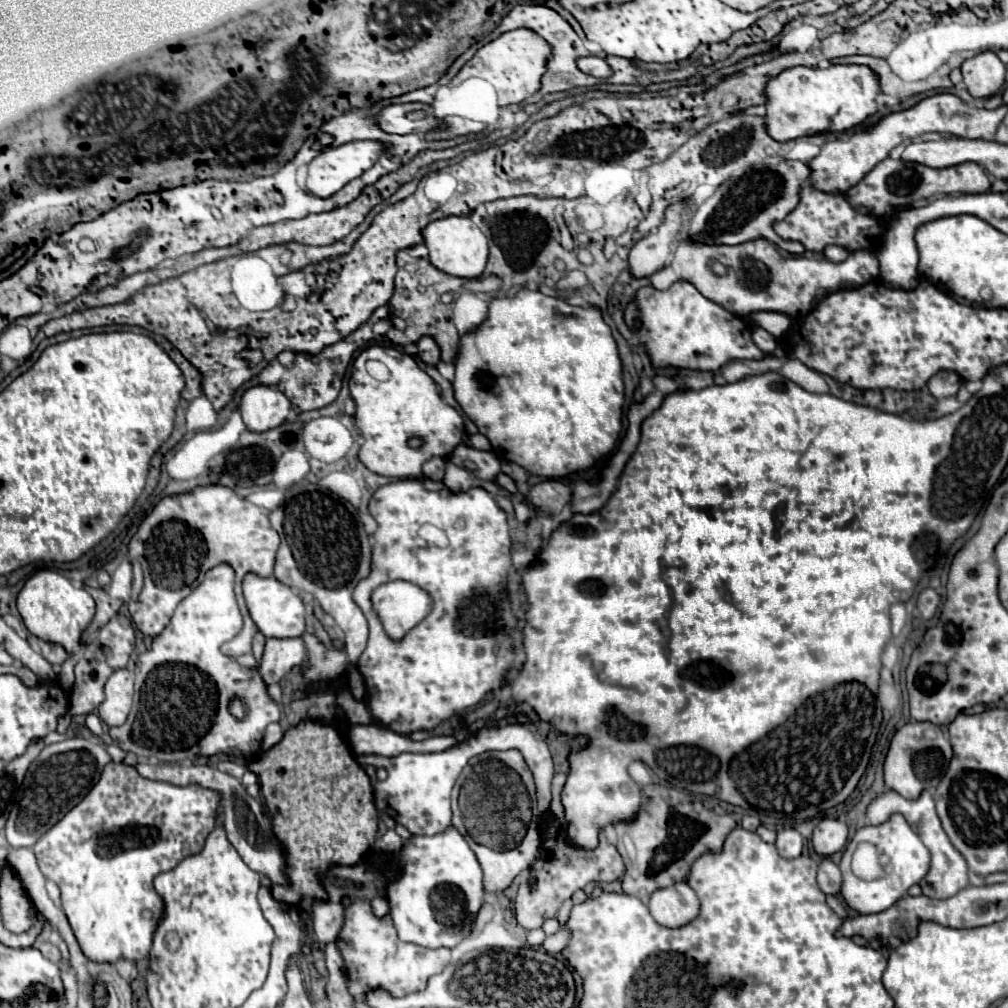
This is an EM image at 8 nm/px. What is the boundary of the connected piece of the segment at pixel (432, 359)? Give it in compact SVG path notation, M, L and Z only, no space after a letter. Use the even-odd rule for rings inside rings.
M421 337L419 343L417 343L417 349L419 349L419 359L427 365L437 365L441 361L441 349L439 345L431 339L431 337Z

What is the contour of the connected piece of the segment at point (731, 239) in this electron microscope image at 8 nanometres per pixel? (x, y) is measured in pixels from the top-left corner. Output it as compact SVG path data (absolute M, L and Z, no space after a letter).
M777 161L771 165L765 165L763 169L745 173L739 181L721 185L695 213L691 221L689 235L695 235L695 239L705 243L723 243L723 245L737 245L745 243L757 237L765 237L777 247L793 253L803 255L805 247L801 243L789 243L773 231L773 223L785 219L799 203L799 189L803 181L809 179L809 167L801 161Z

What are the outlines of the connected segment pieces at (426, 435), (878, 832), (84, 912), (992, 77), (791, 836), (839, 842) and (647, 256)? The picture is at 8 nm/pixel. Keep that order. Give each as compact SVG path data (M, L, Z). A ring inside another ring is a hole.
M383 345L367 347L353 361L349 391L353 401L357 403L355 423L363 437L359 449L359 461L377 475L397 477L397 479L421 477L421 467L425 461L429 461L431 457L449 459L453 449L459 443L463 443L465 437L463 417L441 399L437 383L425 371L419 369L419 365L411 355L403 351ZM369 359L385 363L385 367L391 373L389 381L377 381L367 373L365 363ZM411 435L421 437L425 445L421 449L411 449L407 445L407 439Z
M893 815L889 821L873 827L873 825L867 825L867 827L861 827L855 837L851 839L851 843L847 845L845 853L843 853L843 859L839 863L841 867L841 873L843 873L843 887L841 887L841 895L845 899L845 903L855 909L857 913L879 913L879 911L885 911L889 909L897 899L901 899L907 889L915 883L919 883L925 873L929 871L929 861L931 861L931 855L927 851L927 847L921 843L921 839L917 837L917 833L907 825L905 817L903 815ZM861 841L867 841L867 843L873 843L877 845L881 851L885 851L889 857L891 857L891 863L887 865L885 869L885 875L879 879L879 881L861 881L857 879L853 873L851 873L851 855L857 847L857 843Z
M109 763L97 785L75 805L57 825L53 825L35 845L41 873L61 889L61 903L83 955L97 963L115 963L121 957L139 961L149 955L153 931L163 913L163 901L153 889L155 875L171 871L187 855L203 849L207 833L215 829L219 795L199 785L177 787L151 781L125 763Z
M983 51L961 65L963 81L973 97L991 97L1003 89L1005 65L995 51Z
M781 829L777 833L777 841L775 841L777 851L781 853L781 857L785 859L795 859L801 855L803 851L803 837L795 831L795 829Z
M823 819L817 823L811 837L815 853L829 857L841 851L847 843L847 825L839 819Z
M679 201L669 207L663 225L655 235L647 235L637 241L629 251L629 273L635 279L651 277L661 271L671 259L671 245L681 233L681 215L687 209L687 201Z

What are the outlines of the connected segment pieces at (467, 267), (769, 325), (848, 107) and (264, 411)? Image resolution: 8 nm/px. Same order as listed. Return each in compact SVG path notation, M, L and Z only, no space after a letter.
M453 215L453 217L431 221L423 229L423 237L429 249L429 259L437 269L455 277L465 277L465 279L479 279L483 275L483 269L489 257L489 243L483 231L469 217Z
M751 313L747 319L753 325L769 331L773 337L785 337L785 335L789 335L789 331L793 327L791 317L785 313Z
M831 65L827 69L791 67L767 83L767 131L775 141L805 135L841 133L861 125L879 105L879 75L867 65Z
M251 387L243 393L239 413L253 433L263 433L285 423L291 411L289 399L273 387Z

